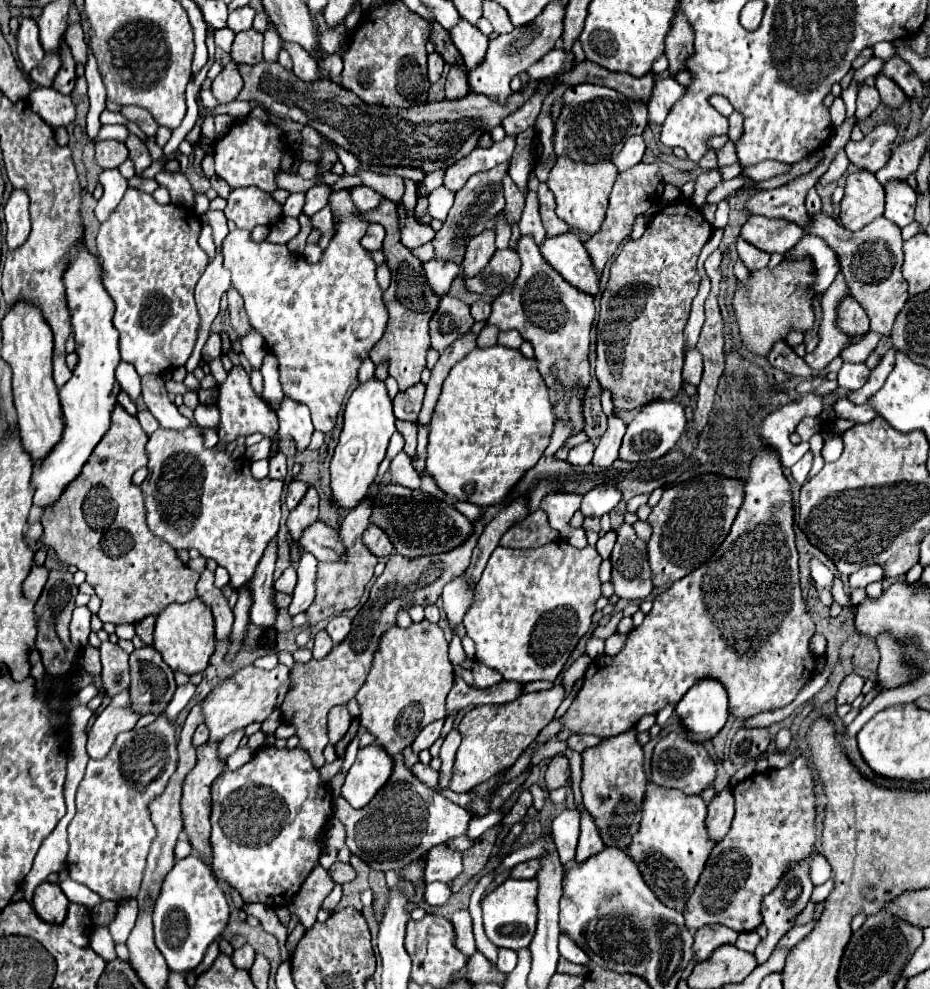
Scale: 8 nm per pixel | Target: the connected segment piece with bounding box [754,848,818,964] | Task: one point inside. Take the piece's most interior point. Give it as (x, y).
(792, 893)

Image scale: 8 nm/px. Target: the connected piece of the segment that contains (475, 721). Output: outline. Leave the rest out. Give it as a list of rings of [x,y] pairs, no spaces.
[[[554,686],[546,692],[520,694],[514,702],[508,704],[476,706],[470,712],[466,712],[458,726],[462,744],[454,760],[450,788],[454,792],[470,792],[476,784],[488,780],[488,776],[494,776],[496,772],[510,768],[520,758],[524,748],[538,736],[538,732],[554,720],[554,714],[562,704],[564,696],[566,694],[562,686]]]

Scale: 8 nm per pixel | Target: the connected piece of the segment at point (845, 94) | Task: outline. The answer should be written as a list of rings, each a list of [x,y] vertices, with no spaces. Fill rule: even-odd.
[[[852,79],[849,87],[841,92],[841,98],[846,106],[846,120],[855,115],[856,100],[859,92],[860,84]]]

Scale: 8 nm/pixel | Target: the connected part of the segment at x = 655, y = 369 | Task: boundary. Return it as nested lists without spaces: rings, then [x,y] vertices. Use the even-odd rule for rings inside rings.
[[[680,198],[652,218],[642,238],[628,240],[612,262],[596,328],[596,378],[602,388],[612,392],[616,410],[634,410],[654,400],[670,400],[682,388],[684,326],[700,284],[696,270],[698,254],[710,236],[712,226],[704,220],[700,210],[690,200]]]

